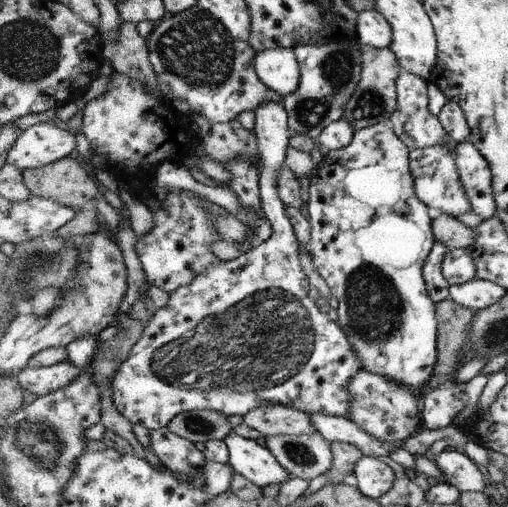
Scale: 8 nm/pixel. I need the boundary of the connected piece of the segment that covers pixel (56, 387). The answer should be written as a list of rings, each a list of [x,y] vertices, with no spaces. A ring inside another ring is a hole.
[[[69,360],[54,366],[41,367],[37,369],[25,368],[17,376],[21,388],[37,397],[47,397],[53,392],[65,389],[82,374],[75,363]]]

